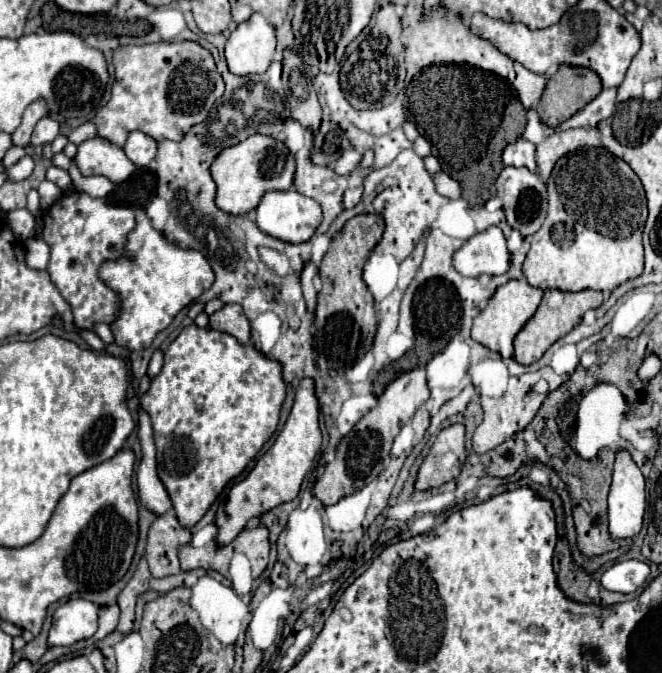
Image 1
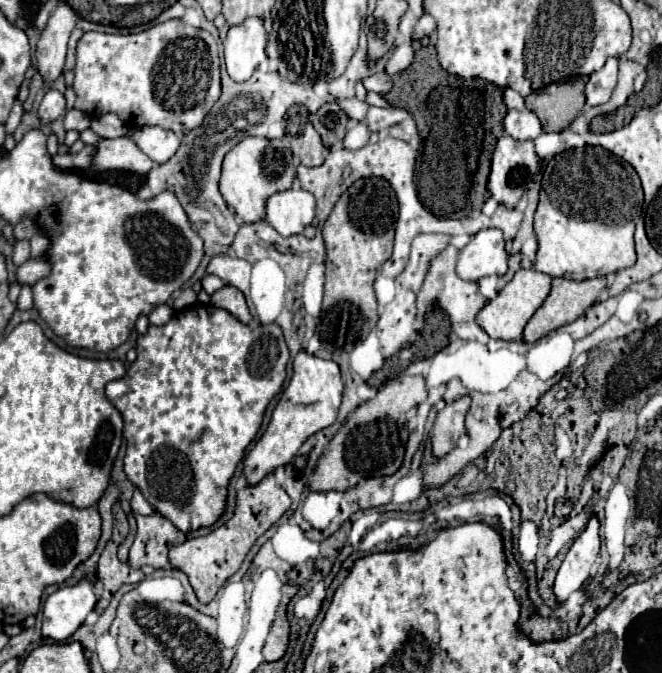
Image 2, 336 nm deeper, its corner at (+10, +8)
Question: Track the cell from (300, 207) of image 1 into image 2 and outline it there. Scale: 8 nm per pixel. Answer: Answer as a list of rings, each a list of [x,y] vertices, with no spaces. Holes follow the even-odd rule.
[[[290,188],[274,194],[266,206],[266,222],[282,236],[302,234],[306,226],[314,224],[316,198],[302,190]]]

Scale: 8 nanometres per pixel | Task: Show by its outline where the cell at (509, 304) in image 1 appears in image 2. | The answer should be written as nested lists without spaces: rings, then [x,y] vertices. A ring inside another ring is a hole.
[[[534,268],[528,270],[518,270],[514,278],[498,292],[494,300],[490,300],[478,314],[476,322],[486,330],[490,338],[500,338],[500,340],[522,340],[522,330],[532,318],[532,314],[542,306],[550,292],[550,282],[552,278],[548,274],[542,274]]]

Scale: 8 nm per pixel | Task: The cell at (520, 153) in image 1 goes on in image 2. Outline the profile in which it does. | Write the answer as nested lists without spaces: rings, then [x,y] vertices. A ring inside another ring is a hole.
[[[508,110],[504,130],[516,140],[534,140],[542,134],[540,120],[532,110]]]

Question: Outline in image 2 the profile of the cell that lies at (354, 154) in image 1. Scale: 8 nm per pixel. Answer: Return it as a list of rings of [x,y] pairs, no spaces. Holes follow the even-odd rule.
[[[358,122],[358,124],[354,124],[354,126],[348,130],[348,134],[344,136],[344,142],[342,142],[342,144],[344,144],[344,148],[348,148],[348,150],[358,150],[358,148],[366,146],[368,140],[370,140],[368,124],[366,124],[366,122]]]

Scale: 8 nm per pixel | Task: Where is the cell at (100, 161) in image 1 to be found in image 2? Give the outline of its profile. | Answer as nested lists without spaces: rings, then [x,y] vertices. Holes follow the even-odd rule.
[[[130,136],[98,142],[98,152],[94,156],[96,170],[128,170],[136,174],[146,174],[152,166],[154,162],[134,144]]]

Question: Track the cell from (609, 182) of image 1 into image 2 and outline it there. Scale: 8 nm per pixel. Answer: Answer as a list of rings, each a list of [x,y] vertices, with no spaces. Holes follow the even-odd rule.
[[[574,148],[554,156],[542,178],[540,204],[534,216],[538,272],[586,280],[630,268],[636,262],[634,220],[644,204],[636,170],[604,148]]]

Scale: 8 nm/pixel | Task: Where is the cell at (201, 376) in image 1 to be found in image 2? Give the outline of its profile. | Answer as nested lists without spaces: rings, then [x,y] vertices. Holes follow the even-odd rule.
[[[194,304],[174,312],[168,324],[150,324],[144,334],[138,334],[136,354],[126,376],[106,386],[108,400],[124,420],[124,472],[150,506],[178,530],[190,532],[212,526],[224,514],[230,478],[244,458],[246,446],[258,434],[266,406],[286,380],[290,354],[282,330],[278,324],[248,326],[228,310],[212,304]],[[208,430],[218,432],[216,440],[204,438]]]

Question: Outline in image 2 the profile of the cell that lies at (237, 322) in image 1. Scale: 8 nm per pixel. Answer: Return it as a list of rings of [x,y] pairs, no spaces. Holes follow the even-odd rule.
[[[232,286],[220,288],[218,292],[212,294],[212,304],[218,306],[218,308],[228,310],[230,314],[234,314],[244,324],[248,324],[252,320],[252,314],[250,314],[250,310],[246,306],[244,294],[238,288],[232,288]]]

